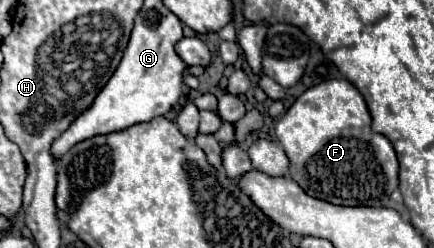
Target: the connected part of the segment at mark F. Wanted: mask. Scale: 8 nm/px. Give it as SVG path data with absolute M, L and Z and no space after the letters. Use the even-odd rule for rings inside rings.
M327 79L315 87L309 87L277 121L275 135L291 159L289 177L311 197L335 205L385 207L391 193L397 189L399 163L393 145L385 135L371 129L371 115L367 111L365 99L347 79Z

